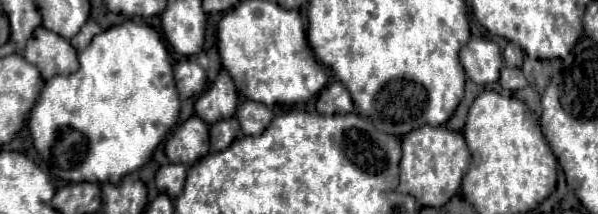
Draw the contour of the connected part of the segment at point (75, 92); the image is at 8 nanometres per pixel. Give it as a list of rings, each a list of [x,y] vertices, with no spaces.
[[[129,19],[96,35],[78,55],[80,69],[70,77],[52,77],[46,81],[36,105],[30,111],[28,127],[36,151],[48,163],[50,171],[66,181],[120,181],[120,177],[142,167],[174,127],[180,115],[180,97],[172,81],[172,65],[160,33],[150,25]]]

